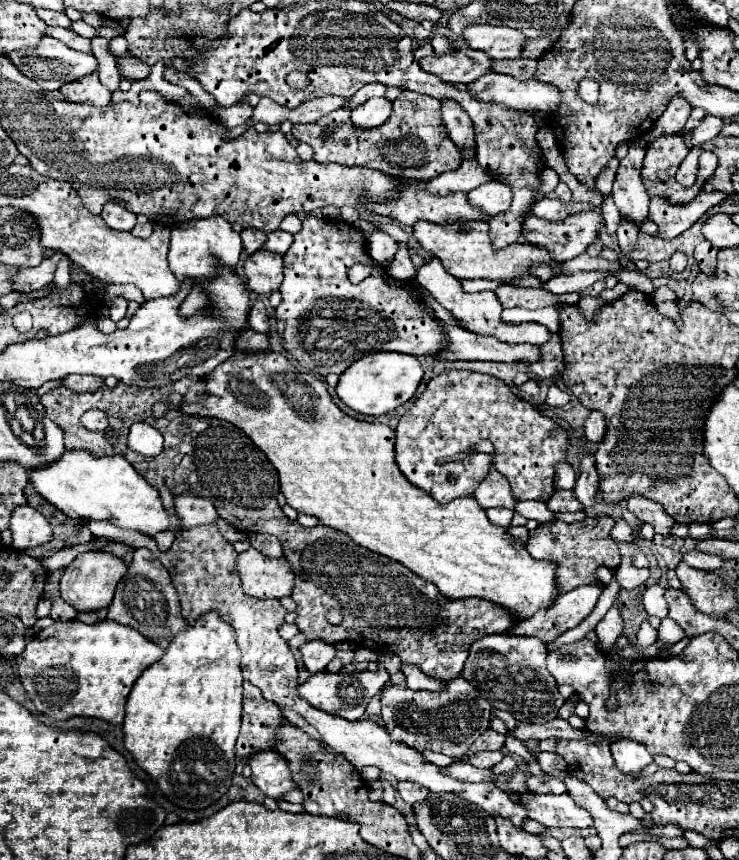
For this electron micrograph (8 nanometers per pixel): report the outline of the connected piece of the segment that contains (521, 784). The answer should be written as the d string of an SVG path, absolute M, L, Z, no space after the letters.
M526 775L520 779L508 779L508 793L518 795L518 801L526 807L528 817L544 827L574 827L586 829L594 825L592 815L578 807L568 793L562 795L536 795L526 785Z

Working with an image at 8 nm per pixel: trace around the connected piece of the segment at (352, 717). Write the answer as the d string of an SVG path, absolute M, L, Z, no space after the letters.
M380 669L376 673L372 671L362 671L362 673L320 673L320 675L312 675L306 683L302 683L298 687L300 697L306 699L312 707L332 713L332 715L340 715L348 721L358 721L364 715L366 705L370 703L370 699L390 681L390 675L386 669Z

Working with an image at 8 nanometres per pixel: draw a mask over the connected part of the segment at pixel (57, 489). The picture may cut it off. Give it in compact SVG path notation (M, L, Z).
M66 451L64 459L52 463L52 467L40 467L40 471L30 471L30 481L34 483L34 489L50 501L56 509L60 509L64 515L84 521L110 521L116 527L122 529L134 529L138 533L144 533L148 537L156 537L160 531L176 531L182 529L182 521L176 513L168 513L160 501L158 491L140 475L136 469L122 457L102 457L96 459L88 451Z

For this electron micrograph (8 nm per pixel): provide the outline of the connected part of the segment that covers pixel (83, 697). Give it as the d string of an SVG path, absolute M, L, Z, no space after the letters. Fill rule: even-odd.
M82 621L68 623L52 623L48 629L42 629L34 635L34 639L26 645L26 649L16 657L18 675L24 691L36 705L38 713L48 715L56 721L64 721L70 717L96 717L114 725L122 725L124 705L134 681L142 675L144 669L160 661L164 651L148 639L144 639L138 631L130 627L120 627L120 623L104 621L96 625L86 625Z

